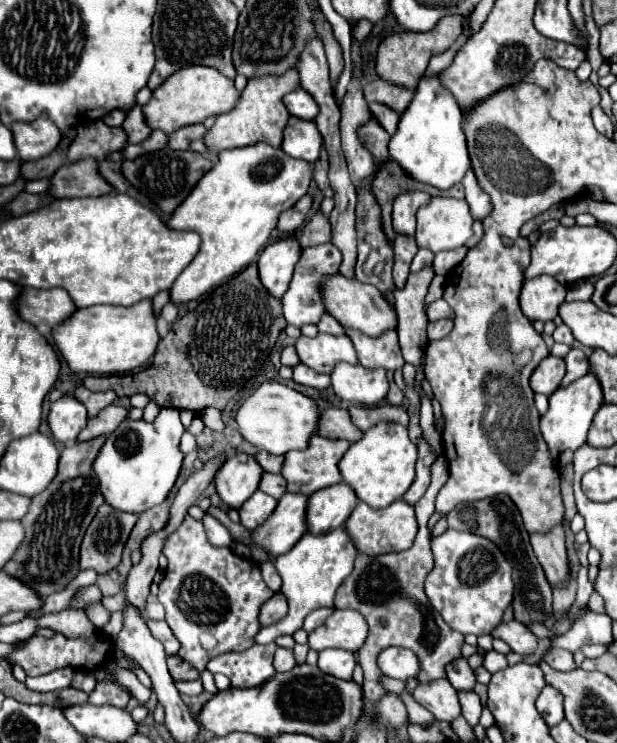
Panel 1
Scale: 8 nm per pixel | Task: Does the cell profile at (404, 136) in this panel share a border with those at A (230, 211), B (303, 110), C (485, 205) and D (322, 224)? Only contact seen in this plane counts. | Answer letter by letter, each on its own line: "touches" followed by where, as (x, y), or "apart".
A: apart
B: apart
C: touches (464, 174)
D: apart

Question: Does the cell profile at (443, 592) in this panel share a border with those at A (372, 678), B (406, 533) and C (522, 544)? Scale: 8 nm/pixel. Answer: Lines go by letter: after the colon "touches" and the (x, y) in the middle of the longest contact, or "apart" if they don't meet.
A: touches (429, 599)
B: apart
C: touches (499, 550)

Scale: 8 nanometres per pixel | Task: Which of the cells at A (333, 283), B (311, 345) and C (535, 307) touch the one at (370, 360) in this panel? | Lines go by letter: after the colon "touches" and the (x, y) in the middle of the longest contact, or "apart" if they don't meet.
A: touches (367, 334)
B: touches (353, 347)
C: apart

